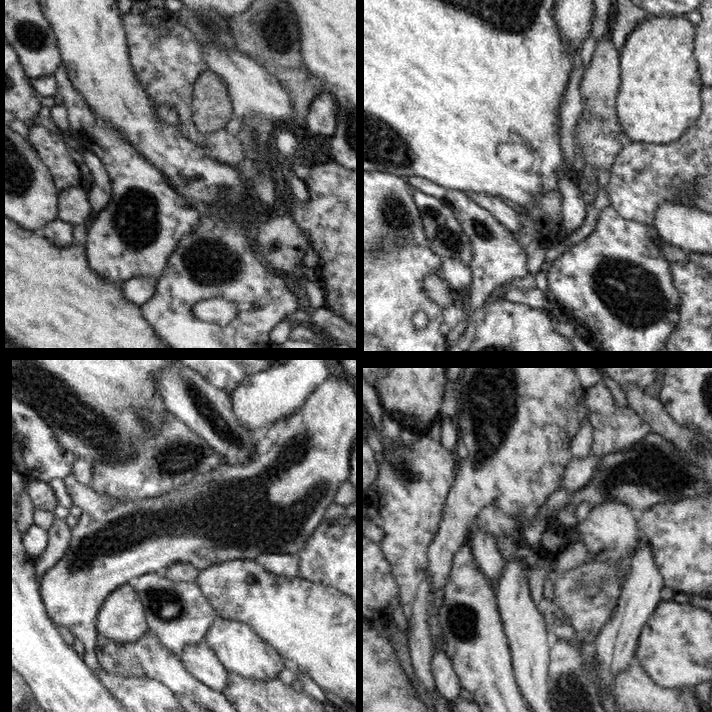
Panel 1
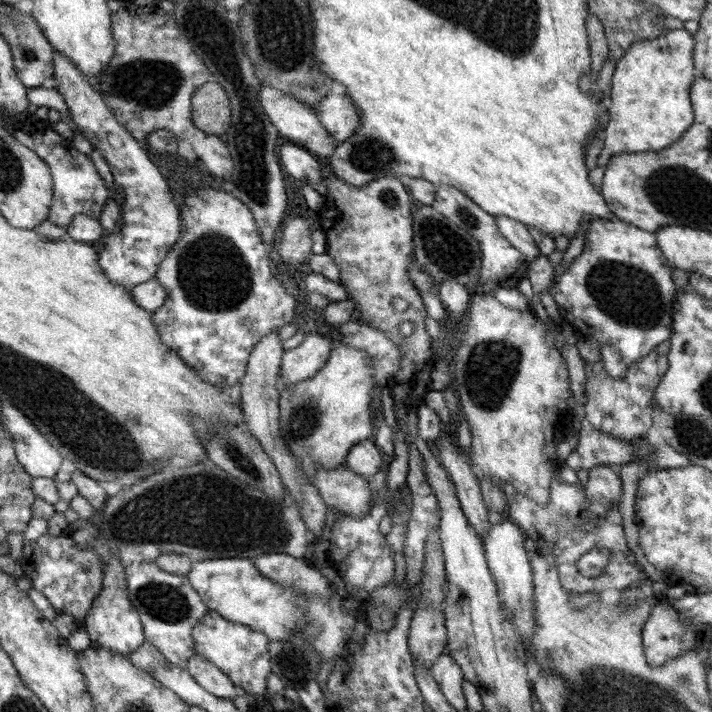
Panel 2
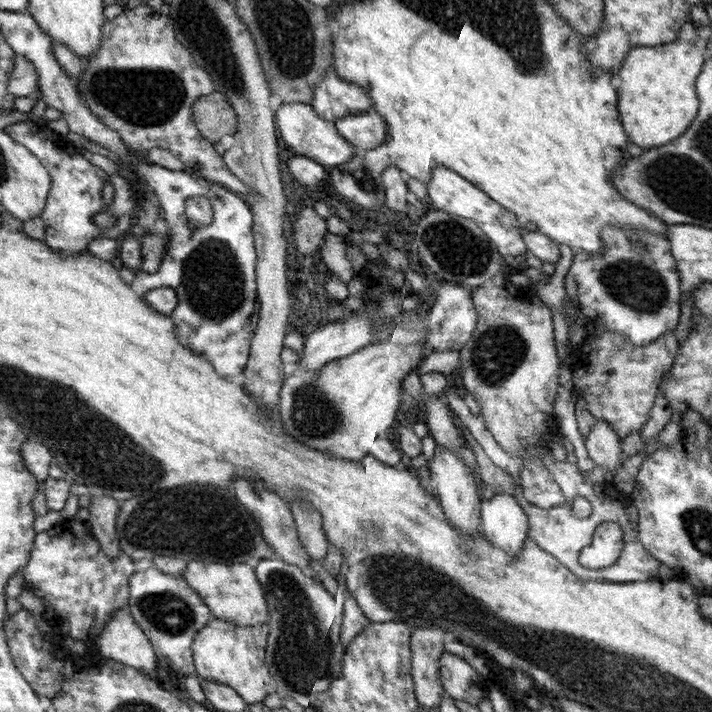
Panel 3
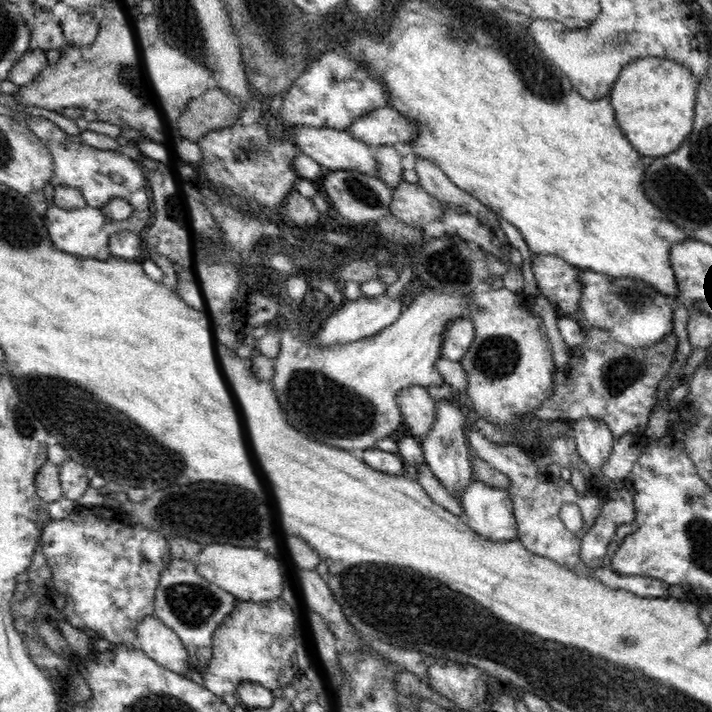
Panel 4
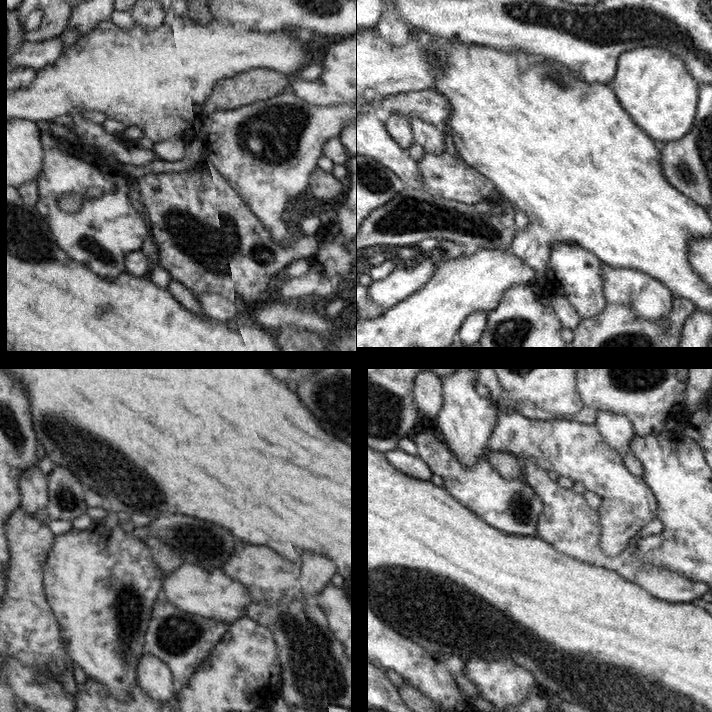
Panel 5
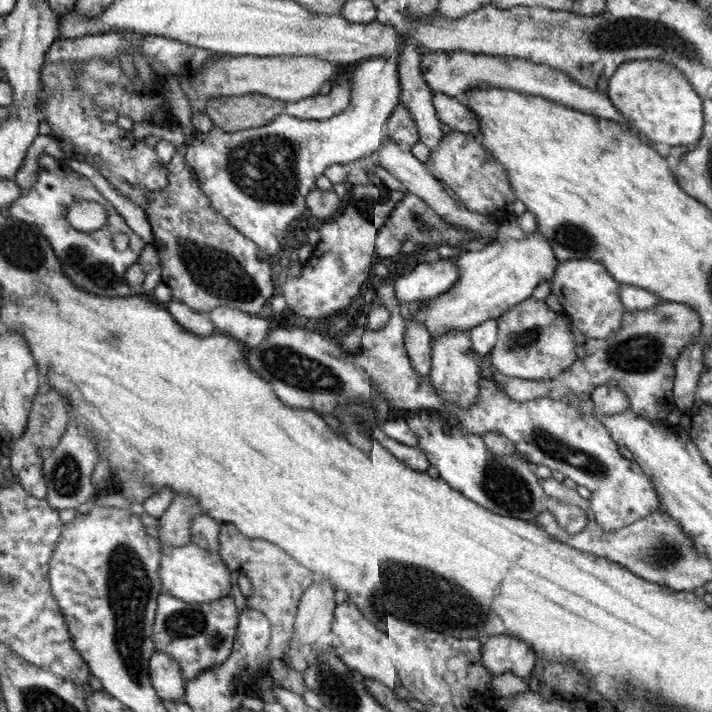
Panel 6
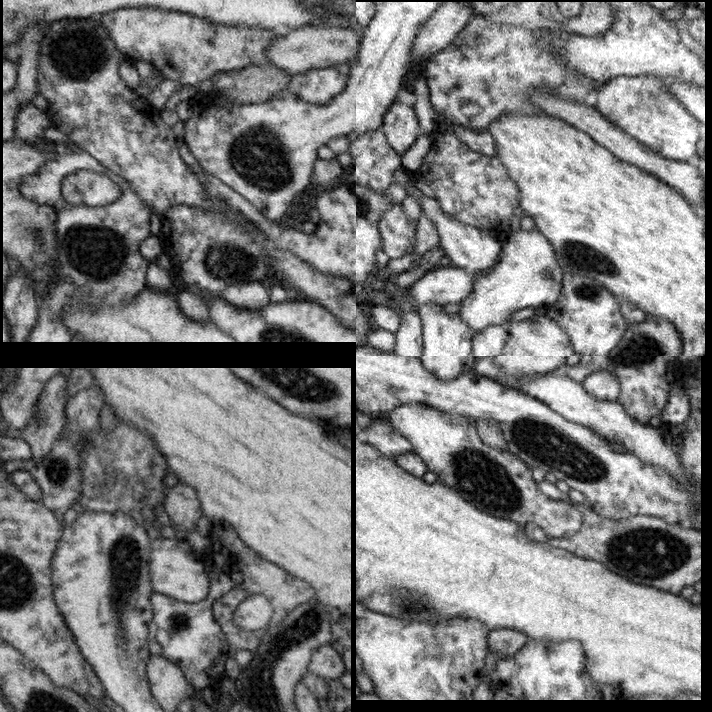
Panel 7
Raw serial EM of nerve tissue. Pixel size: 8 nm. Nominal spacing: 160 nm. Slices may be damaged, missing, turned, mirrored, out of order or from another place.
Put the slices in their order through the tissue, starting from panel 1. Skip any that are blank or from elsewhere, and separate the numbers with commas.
1, 2, 3, 4, 5, 6, 7

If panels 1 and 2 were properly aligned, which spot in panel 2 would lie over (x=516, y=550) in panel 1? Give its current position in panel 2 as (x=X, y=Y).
(x=509, y=538)

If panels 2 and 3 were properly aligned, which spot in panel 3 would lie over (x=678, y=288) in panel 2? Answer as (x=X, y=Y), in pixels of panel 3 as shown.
(x=680, y=280)

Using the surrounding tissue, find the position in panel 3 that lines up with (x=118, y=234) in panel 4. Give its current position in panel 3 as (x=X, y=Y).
(x=105, y=245)

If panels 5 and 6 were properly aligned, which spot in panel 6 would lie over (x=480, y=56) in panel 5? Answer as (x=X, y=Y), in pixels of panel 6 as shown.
(x=482, y=63)

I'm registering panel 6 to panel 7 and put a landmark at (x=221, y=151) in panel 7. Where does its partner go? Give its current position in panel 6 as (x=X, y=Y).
(x=219, y=176)

